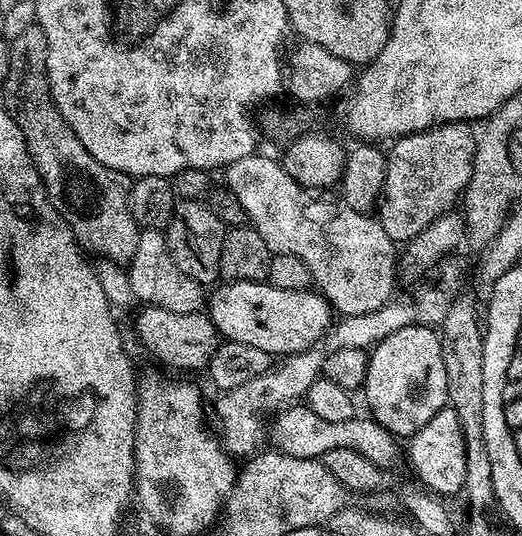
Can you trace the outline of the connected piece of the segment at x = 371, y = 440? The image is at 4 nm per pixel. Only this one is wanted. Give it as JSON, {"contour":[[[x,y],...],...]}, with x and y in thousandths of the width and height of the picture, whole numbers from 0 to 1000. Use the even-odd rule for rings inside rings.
{"contour":[[[565,752],[556,761],[540,765],[515,787],[513,823],[525,828],[519,832],[531,843],[575,856],[617,856],[628,841],[644,841],[644,834],[667,834],[690,841],[697,856],[713,856],[713,864],[720,864],[720,871],[734,879],[762,875],[774,868],[774,838],[772,832],[770,838],[762,832],[768,830],[764,817],[715,778],[680,774],[659,789],[628,789],[628,782],[613,782],[613,774],[605,774],[579,752]]]}

